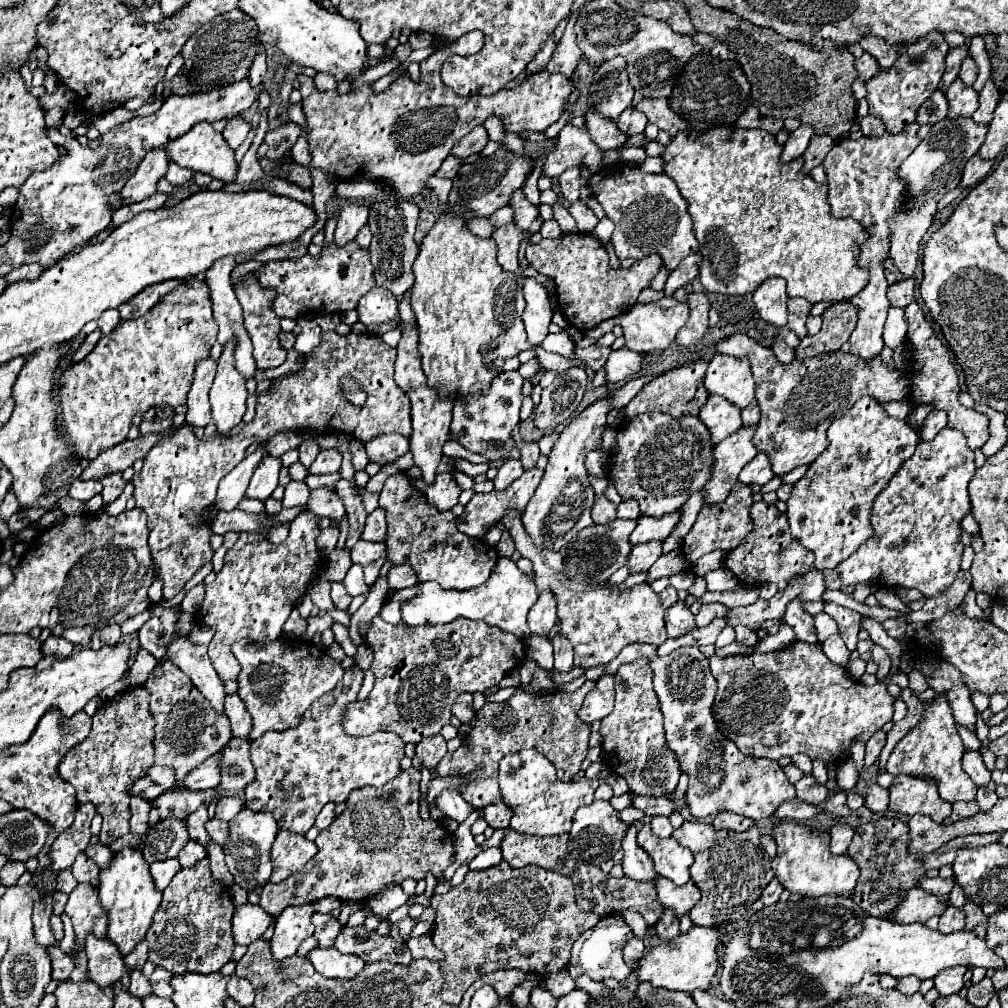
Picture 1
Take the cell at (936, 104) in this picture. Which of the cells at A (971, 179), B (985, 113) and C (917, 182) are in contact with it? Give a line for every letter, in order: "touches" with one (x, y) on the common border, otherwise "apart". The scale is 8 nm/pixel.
A: apart
B: apart
C: touches (939, 120)

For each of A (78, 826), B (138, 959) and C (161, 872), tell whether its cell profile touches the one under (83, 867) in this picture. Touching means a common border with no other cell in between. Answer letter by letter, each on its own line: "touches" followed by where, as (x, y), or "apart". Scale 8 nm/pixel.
A: touches (76, 857)
B: apart
C: apart

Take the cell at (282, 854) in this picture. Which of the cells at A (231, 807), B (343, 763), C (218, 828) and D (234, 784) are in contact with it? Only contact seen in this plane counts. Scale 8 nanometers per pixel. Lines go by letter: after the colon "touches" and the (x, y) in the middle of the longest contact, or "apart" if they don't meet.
A: apart
B: touches (292, 832)
C: apart
D: apart

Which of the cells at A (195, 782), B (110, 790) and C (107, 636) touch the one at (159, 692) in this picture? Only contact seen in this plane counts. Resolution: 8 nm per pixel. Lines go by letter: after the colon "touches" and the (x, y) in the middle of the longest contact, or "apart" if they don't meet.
A: touches (197, 766)
B: touches (153, 721)
C: apart

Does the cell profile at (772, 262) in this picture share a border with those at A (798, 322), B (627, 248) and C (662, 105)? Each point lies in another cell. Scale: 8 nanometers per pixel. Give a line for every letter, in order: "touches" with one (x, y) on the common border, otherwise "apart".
A: touches (802, 298)
B: touches (686, 207)
C: touches (678, 132)

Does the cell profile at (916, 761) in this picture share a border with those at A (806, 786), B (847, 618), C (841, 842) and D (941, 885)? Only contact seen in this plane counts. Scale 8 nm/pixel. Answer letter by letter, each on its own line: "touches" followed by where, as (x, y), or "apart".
A: apart
B: apart
C: apart
D: apart

